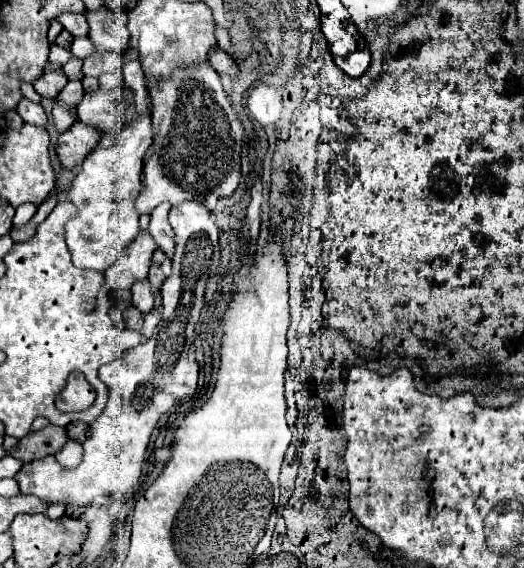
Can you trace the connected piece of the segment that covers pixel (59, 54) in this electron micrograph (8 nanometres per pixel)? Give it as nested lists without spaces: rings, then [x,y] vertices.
[[[51,46],[51,52],[49,52],[49,62],[53,62],[53,64],[61,64],[61,66],[63,66],[69,58],[71,58],[71,56],[69,56],[69,52],[67,52],[65,48]]]

